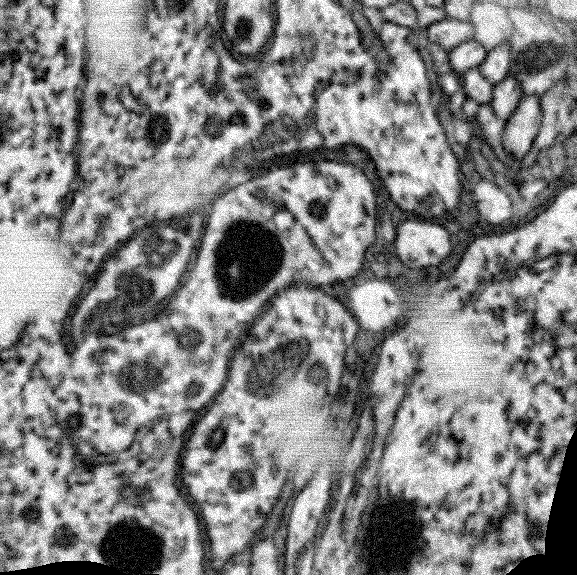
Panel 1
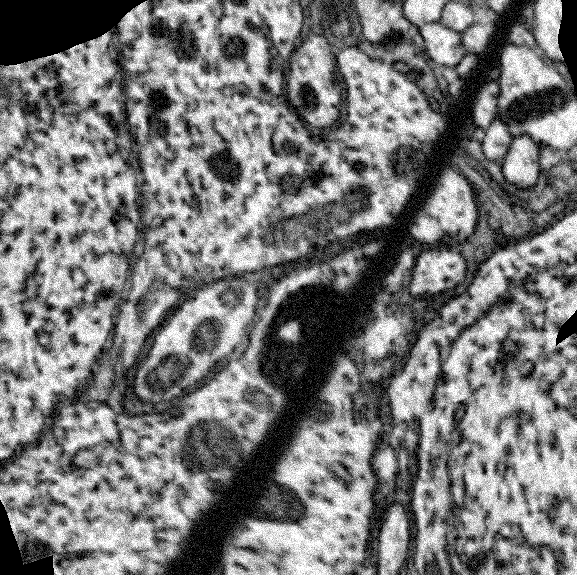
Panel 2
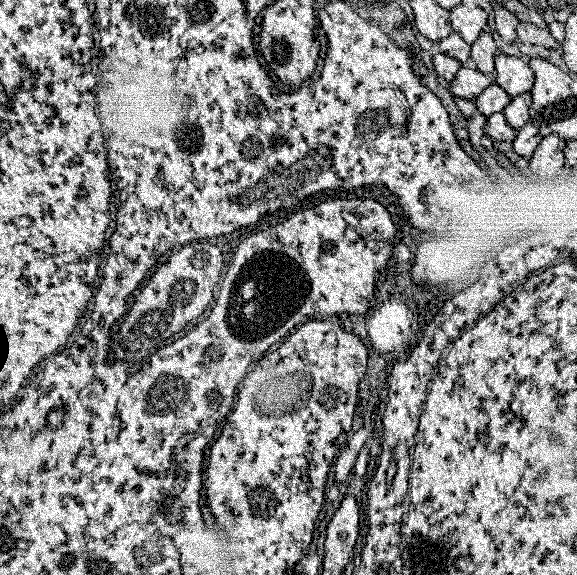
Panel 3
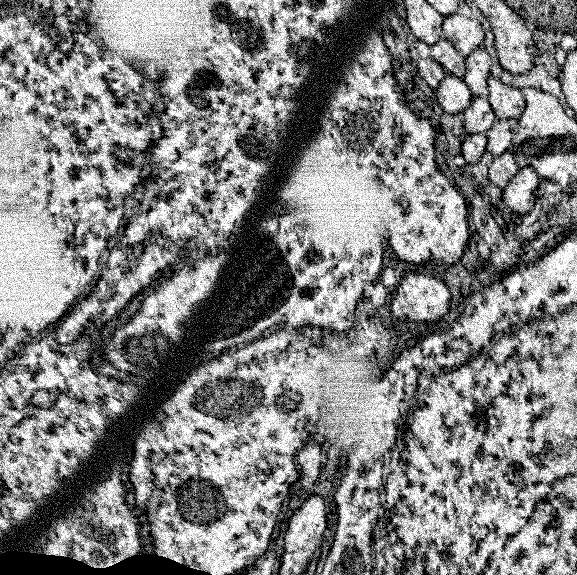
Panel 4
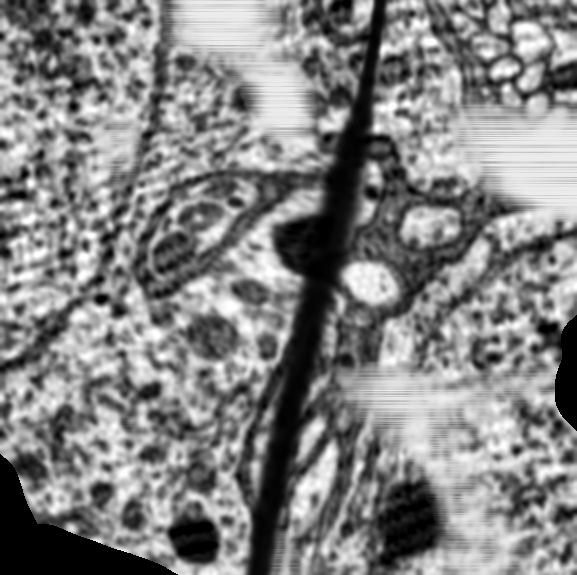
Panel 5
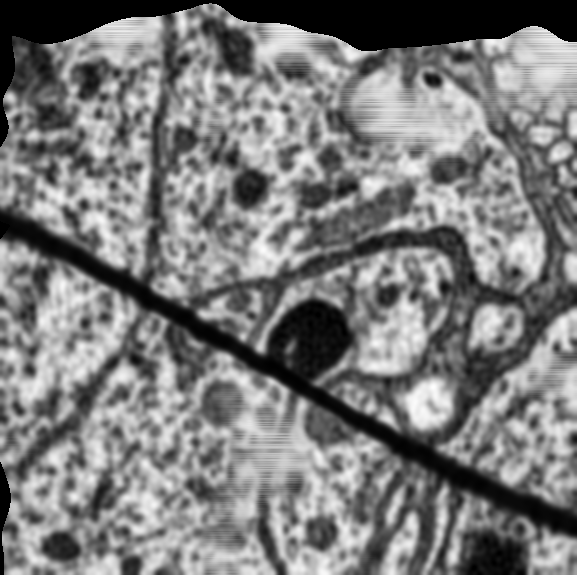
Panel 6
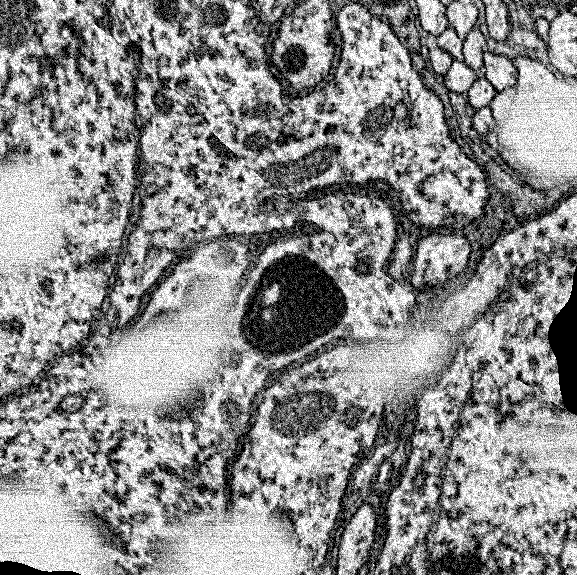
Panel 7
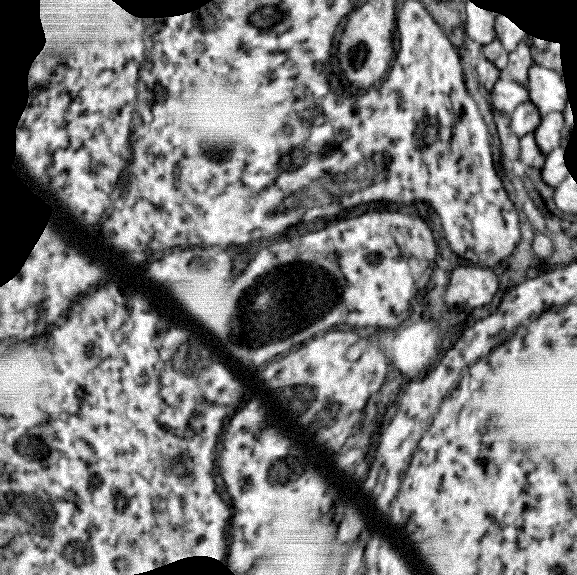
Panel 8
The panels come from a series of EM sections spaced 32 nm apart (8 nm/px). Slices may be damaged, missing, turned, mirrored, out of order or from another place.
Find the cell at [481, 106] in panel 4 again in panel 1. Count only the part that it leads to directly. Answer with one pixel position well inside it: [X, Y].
[471, 54]

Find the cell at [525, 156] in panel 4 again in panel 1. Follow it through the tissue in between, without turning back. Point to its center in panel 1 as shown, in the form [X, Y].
[540, 55]

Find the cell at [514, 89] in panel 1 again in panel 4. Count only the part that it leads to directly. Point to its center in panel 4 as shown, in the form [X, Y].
[504, 168]

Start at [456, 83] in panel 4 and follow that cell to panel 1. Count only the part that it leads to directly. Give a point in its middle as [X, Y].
[447, 33]

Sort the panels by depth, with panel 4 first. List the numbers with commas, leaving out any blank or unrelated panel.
4, 2, 7, 3, 8, 6, 5, 1

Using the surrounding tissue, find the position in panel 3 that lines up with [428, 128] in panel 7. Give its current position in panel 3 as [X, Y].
[429, 134]

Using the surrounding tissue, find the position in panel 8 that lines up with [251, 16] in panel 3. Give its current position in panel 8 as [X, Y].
[333, 21]

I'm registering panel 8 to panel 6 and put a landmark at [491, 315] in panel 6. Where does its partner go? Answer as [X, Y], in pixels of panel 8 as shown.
[467, 277]

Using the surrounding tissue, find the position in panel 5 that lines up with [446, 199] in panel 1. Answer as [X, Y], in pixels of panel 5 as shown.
[468, 180]

